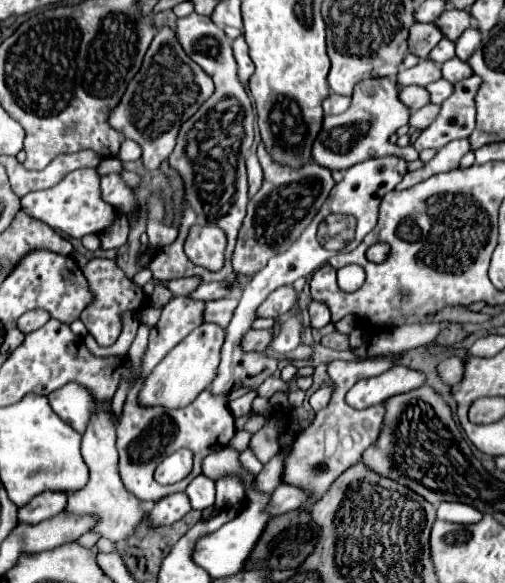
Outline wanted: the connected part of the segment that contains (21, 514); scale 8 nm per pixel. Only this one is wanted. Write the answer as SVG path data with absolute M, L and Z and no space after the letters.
M42 492L38 498L28 502L18 510L18 520L28 524L38 524L46 518L60 514L68 504L68 492Z

